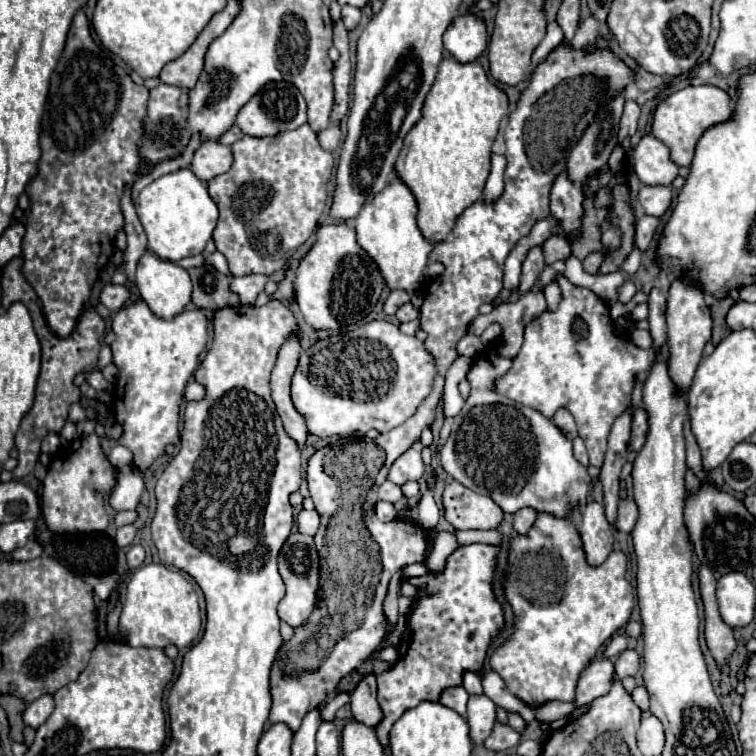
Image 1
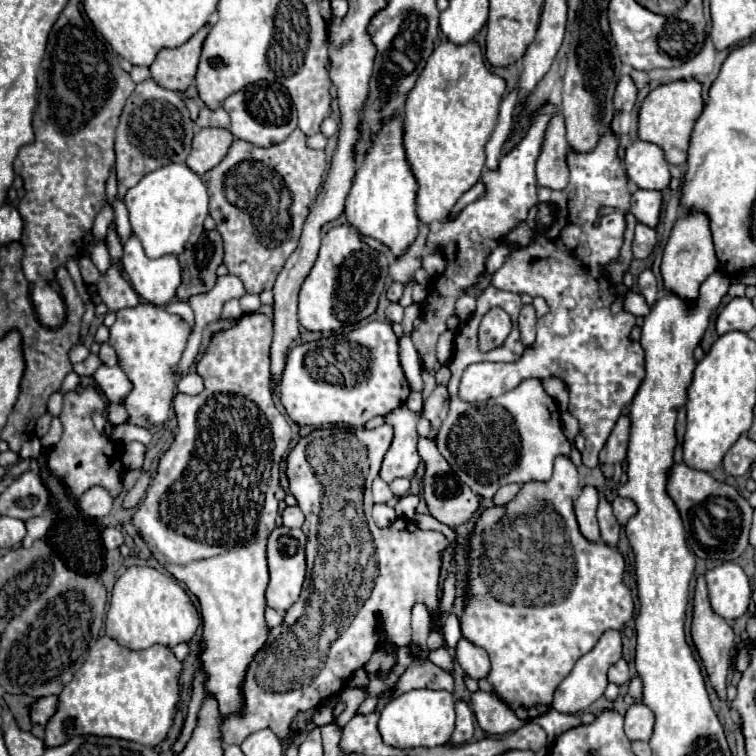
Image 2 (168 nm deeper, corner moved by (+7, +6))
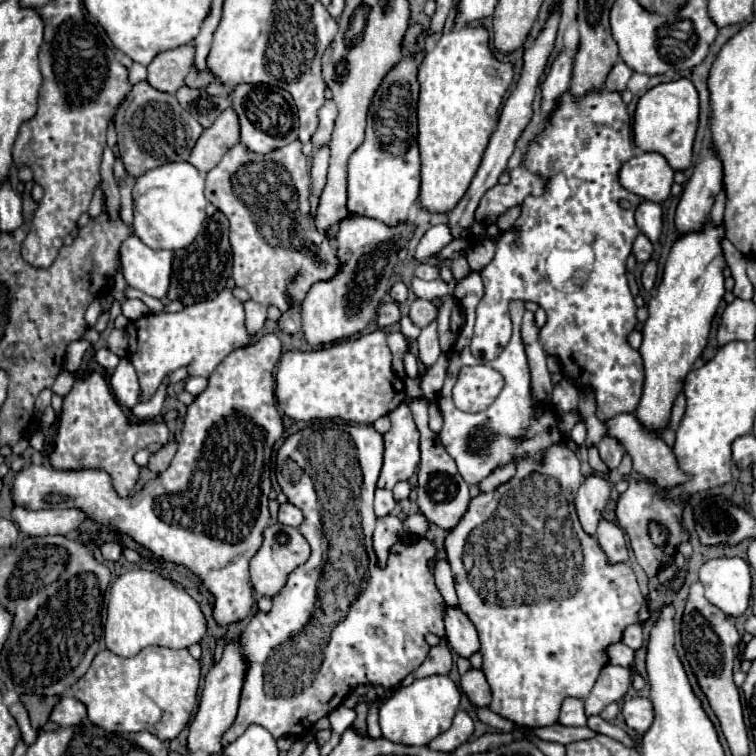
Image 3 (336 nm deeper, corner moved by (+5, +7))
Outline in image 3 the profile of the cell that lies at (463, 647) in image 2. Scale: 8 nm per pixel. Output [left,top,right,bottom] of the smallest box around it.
[445,607,481,659]

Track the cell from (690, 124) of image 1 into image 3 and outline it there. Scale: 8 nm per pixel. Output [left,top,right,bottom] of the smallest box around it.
[633,77,699,171]

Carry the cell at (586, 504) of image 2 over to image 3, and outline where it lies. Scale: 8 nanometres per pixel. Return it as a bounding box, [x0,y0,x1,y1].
[575,475,609,535]

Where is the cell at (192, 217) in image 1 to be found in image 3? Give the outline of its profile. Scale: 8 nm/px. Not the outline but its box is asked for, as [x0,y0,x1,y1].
[133,163,205,251]

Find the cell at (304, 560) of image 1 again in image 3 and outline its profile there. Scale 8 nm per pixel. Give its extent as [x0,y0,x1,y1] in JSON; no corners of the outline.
[251,523,309,597]

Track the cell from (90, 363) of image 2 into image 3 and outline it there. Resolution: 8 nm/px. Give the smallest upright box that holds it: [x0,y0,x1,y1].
[95,349,119,371]

